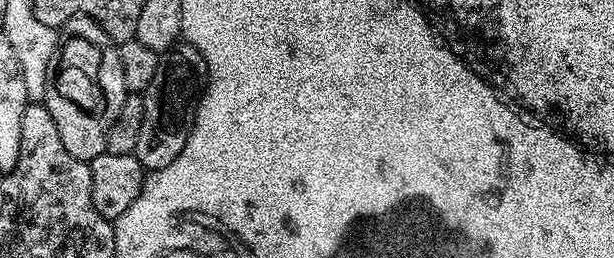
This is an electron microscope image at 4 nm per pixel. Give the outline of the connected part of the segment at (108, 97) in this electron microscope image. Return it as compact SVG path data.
M72 18L63 27L63 37L57 43L57 51L47 72L47 84L43 105L49 113L48 121L59 128L59 140L63 140L63 148L71 152L80 162L90 162L95 156L106 153L107 132L111 124L115 124L115 116L119 116L119 108L123 108L126 96L123 80L123 64L119 64L117 46L109 41L107 32L95 20L90 18Z

